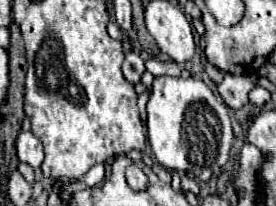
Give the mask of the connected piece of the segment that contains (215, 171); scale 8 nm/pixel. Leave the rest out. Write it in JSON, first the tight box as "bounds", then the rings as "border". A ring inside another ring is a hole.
{"bounds":[147,77,233,183],"border":[[[155,77],[153,91],[147,103],[147,139],[155,159],[169,171],[181,171],[199,183],[221,173],[221,167],[229,161],[233,131],[229,109],[219,97],[195,77]],[[183,127],[183,143],[181,143]]]}

